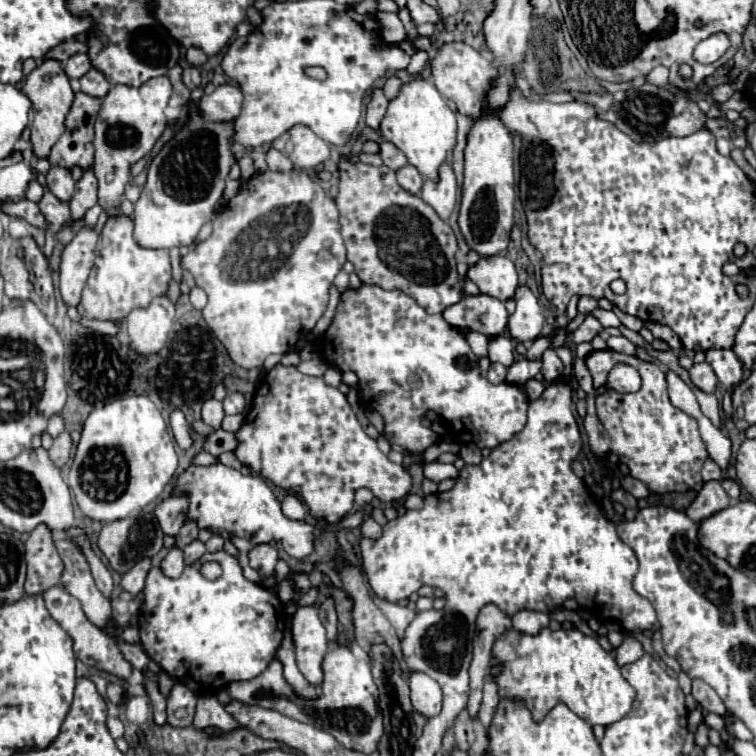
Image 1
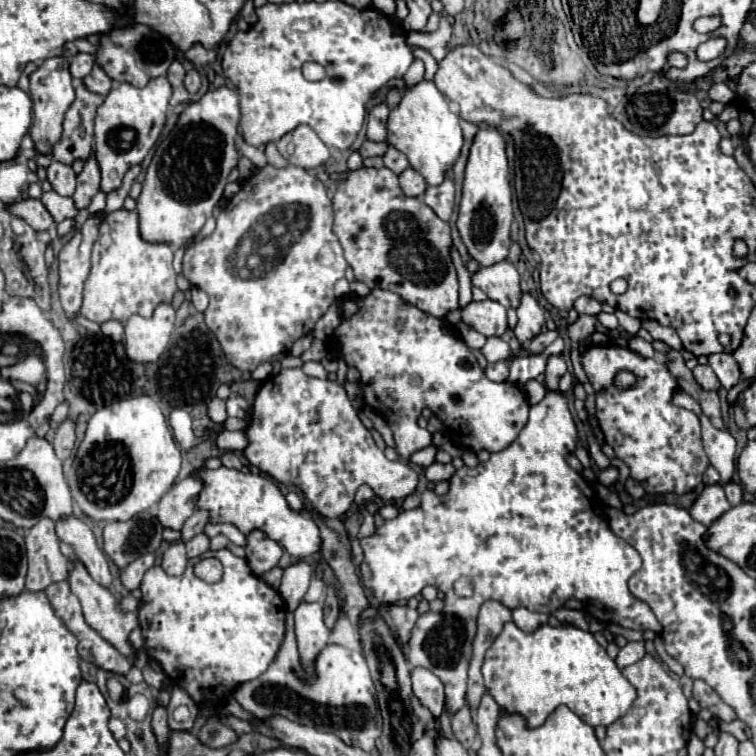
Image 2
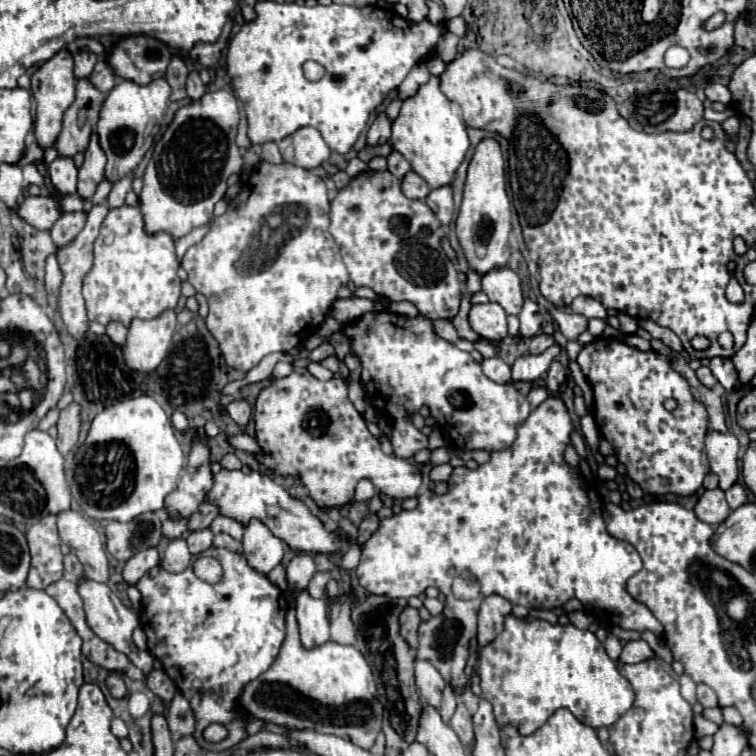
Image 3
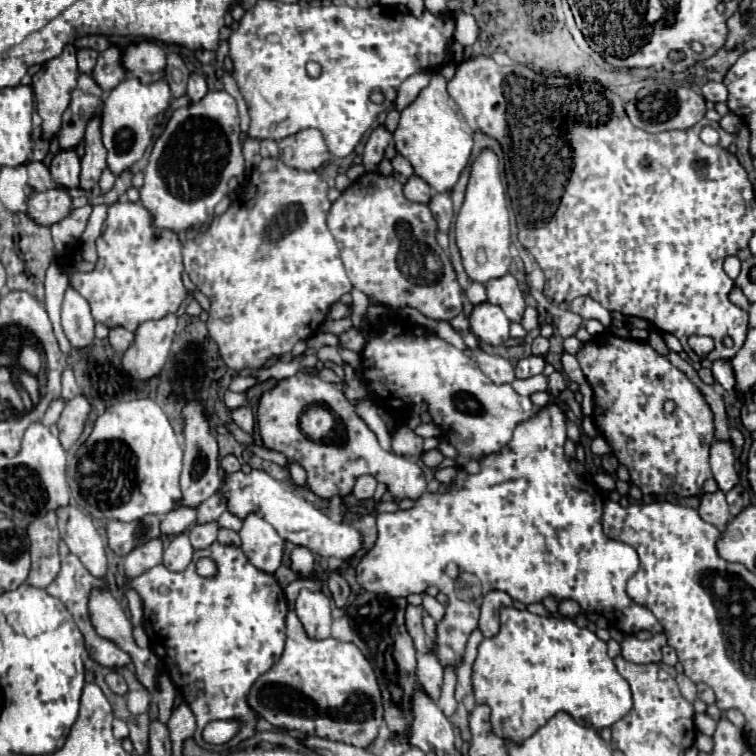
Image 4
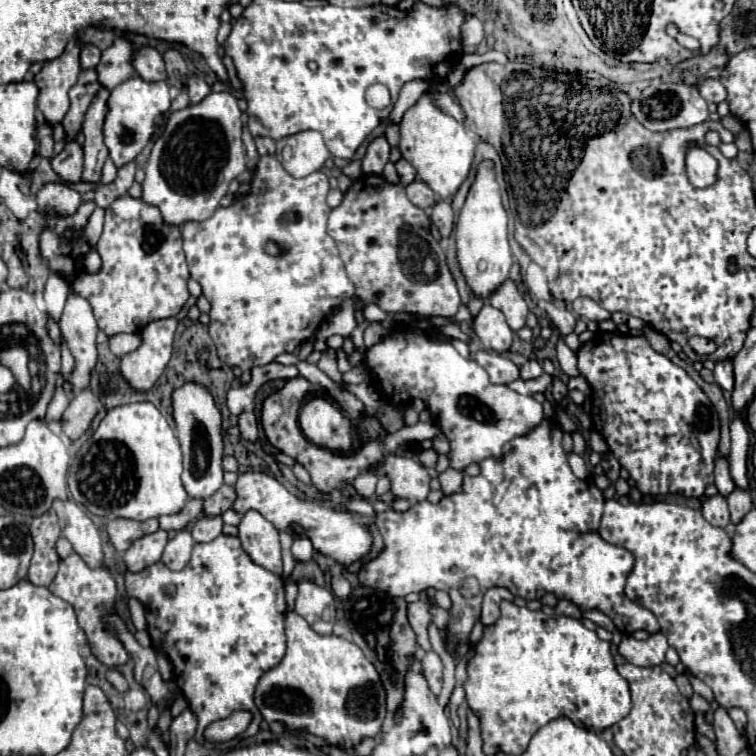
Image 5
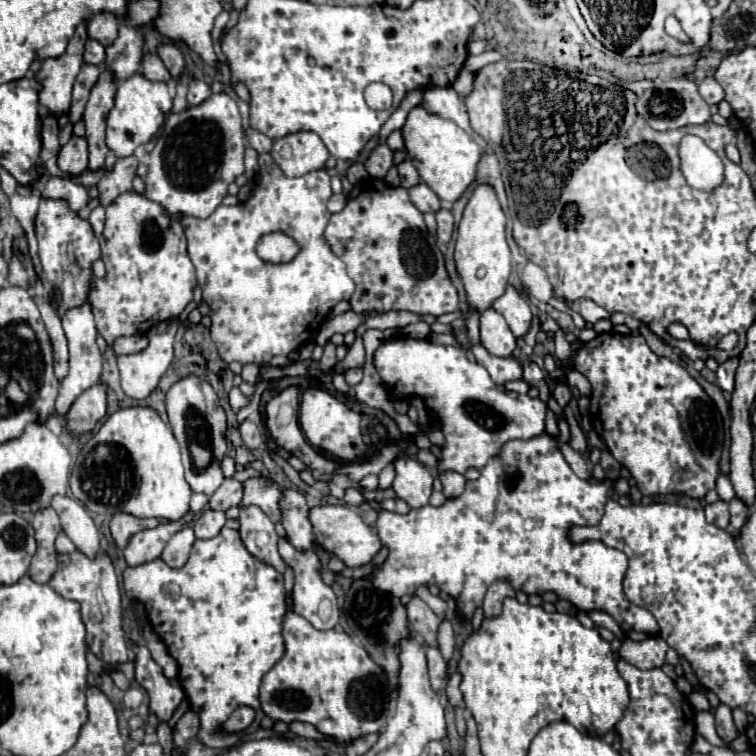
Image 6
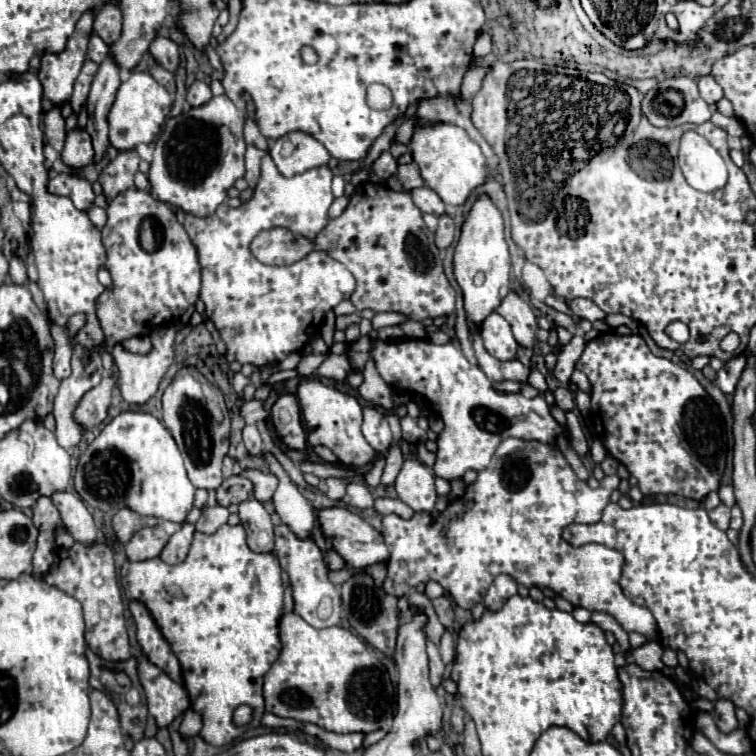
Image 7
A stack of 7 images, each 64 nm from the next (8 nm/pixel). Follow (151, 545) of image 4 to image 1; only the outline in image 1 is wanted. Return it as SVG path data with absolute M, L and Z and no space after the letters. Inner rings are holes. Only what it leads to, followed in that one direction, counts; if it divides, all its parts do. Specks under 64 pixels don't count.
M140 560L140 564L136 564L136 568L132 568L132 572L126 572L122 576L120 586L130 594L140 594L144 590L148 570L150 570L150 560Z

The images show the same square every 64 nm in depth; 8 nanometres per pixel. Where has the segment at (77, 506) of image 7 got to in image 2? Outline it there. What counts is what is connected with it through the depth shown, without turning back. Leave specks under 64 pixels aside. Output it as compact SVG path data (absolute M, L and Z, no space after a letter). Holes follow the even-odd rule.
M68 518L68 520L60 520L56 524L56 534L62 542L70 544L76 552L76 556L84 562L84 566L88 568L90 576L102 584L104 588L110 588L112 584L112 576L110 576L110 568L108 562L102 554L102 550L96 544L96 538L90 530L90 526L78 518Z

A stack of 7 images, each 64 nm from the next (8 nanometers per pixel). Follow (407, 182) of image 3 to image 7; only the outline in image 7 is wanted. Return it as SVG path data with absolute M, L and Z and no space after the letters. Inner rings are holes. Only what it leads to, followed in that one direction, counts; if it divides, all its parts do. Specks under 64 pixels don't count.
M420 186L420 188L414 188L410 194L412 194L414 204L422 212L430 212L430 214L436 214L436 216L444 214L444 202L440 200L440 196L434 190L430 190L426 186Z

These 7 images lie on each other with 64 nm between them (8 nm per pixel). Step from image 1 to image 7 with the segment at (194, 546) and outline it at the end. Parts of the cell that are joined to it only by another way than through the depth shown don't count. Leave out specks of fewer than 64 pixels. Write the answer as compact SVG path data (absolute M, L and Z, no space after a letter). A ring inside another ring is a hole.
M214 506L214 508L202 508L202 516L198 518L198 522L194 524L196 526L196 532L202 532L202 534L214 534L222 524L228 522L228 516L230 512L226 508L220 508L220 506Z

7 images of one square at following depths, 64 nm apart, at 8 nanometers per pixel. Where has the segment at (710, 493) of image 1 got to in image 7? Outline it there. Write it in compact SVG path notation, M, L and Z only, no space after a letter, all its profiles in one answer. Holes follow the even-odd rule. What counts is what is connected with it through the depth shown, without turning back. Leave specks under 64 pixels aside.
M718 504L714 510L708 512L708 516L720 530L728 530L728 522L730 522L730 508L728 506Z

